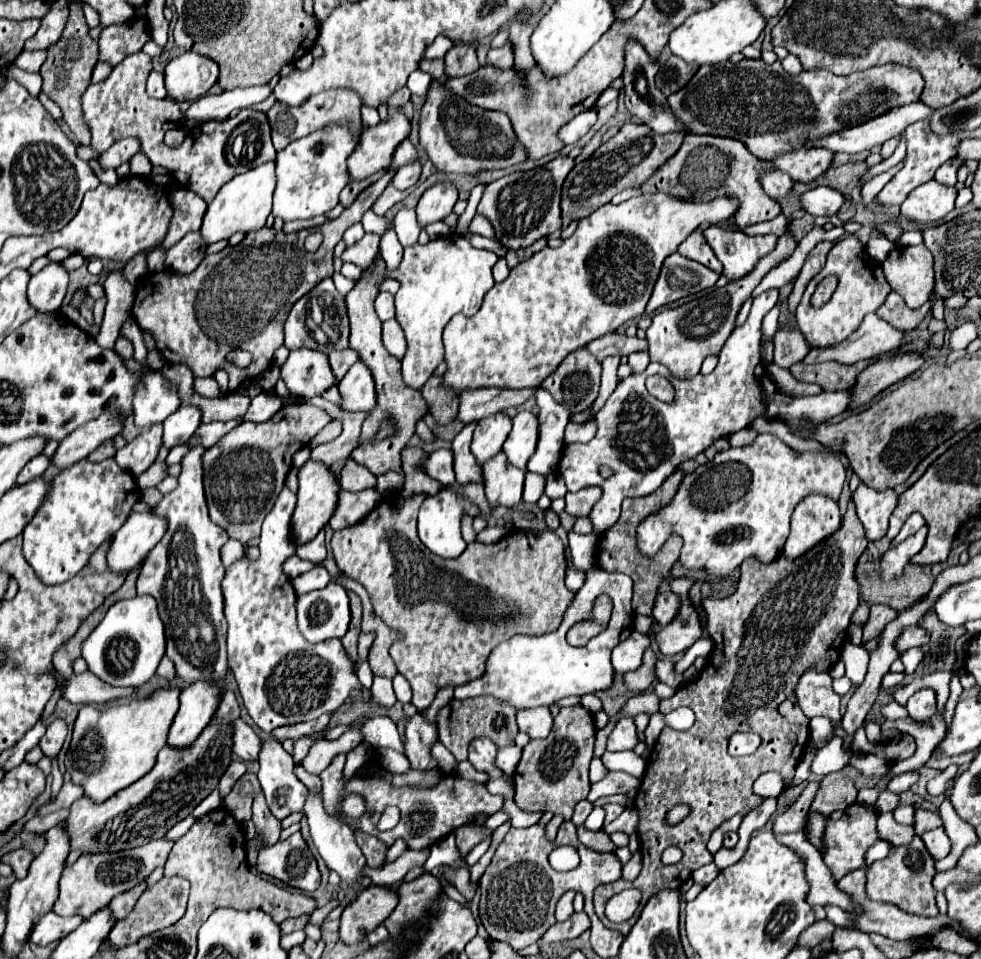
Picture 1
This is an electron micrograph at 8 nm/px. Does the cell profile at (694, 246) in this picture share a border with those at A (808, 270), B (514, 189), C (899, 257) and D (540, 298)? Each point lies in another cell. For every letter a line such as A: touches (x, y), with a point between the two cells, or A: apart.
A: apart
B: apart
C: apart
D: touches (684, 239)

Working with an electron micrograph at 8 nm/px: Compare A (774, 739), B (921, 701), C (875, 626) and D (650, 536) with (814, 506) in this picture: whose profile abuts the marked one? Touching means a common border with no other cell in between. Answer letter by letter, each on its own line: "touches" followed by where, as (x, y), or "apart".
A: touches (813, 546)
B: apart
C: apart
D: touches (796, 507)

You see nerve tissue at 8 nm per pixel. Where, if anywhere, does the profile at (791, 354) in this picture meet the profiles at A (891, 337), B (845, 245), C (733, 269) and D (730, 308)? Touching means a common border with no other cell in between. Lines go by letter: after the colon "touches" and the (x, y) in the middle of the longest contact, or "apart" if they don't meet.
A: touches (806, 355)
B: touches (804, 339)
C: apart
D: apart

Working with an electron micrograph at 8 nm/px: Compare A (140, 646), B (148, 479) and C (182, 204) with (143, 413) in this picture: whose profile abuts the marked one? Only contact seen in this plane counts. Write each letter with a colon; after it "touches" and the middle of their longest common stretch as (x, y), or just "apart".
A: apart
B: apart
C: apart

